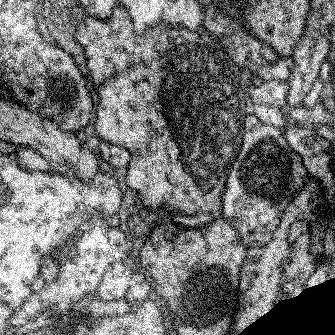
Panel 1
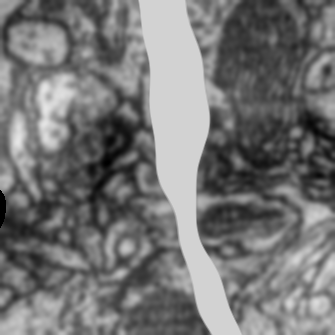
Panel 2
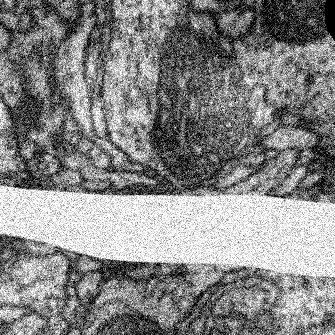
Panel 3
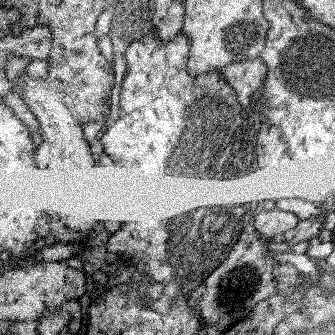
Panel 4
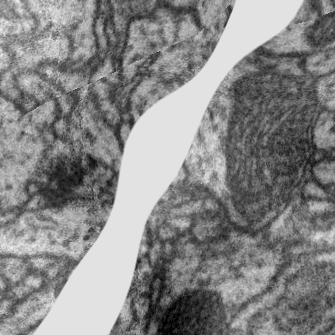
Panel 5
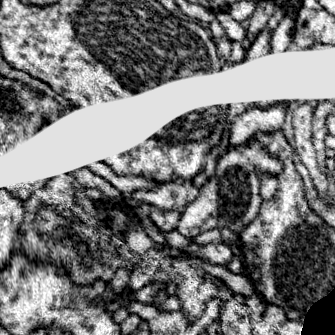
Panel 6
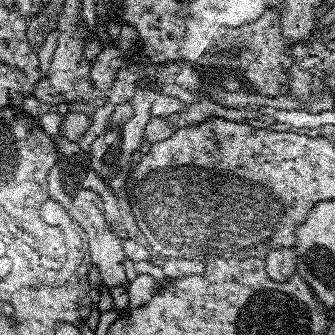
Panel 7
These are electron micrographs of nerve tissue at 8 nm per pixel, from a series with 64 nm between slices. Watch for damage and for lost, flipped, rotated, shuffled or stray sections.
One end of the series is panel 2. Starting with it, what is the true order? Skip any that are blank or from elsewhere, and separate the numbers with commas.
2, 6, 7, 3, 5, 4, 1

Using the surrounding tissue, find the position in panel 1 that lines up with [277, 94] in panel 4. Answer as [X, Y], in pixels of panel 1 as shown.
[226, 4]

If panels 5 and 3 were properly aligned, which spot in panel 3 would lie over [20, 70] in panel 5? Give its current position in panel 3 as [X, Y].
[4, 49]

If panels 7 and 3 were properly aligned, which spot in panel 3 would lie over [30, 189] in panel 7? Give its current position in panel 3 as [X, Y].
[156, 298]

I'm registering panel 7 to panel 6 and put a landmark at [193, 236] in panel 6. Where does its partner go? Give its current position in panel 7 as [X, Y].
[98, 134]

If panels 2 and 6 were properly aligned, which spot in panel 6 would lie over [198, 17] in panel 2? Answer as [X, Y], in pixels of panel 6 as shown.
[60, 61]

